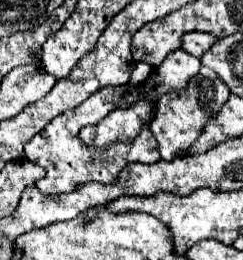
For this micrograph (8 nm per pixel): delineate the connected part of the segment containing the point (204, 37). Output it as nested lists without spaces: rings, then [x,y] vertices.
[[[187,32],[185,36],[183,36],[183,40],[181,40],[181,48],[185,50],[185,52],[189,52],[189,54],[193,54],[193,56],[201,56],[207,48],[209,48],[209,44],[213,44],[217,38],[215,36],[211,36],[211,34],[201,34],[201,32]]]

